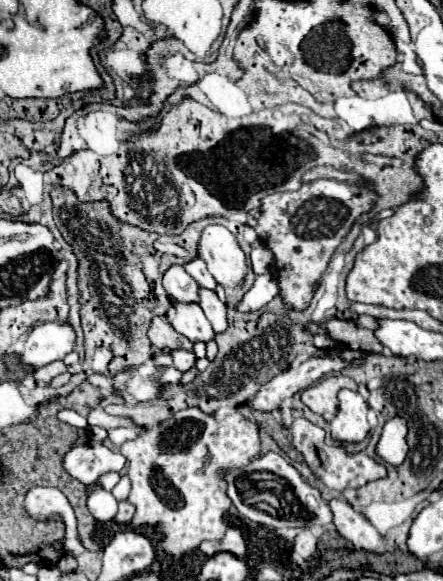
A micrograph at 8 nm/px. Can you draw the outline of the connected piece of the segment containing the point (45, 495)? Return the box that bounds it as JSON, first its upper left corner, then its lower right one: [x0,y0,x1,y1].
[26,486,84,555]

